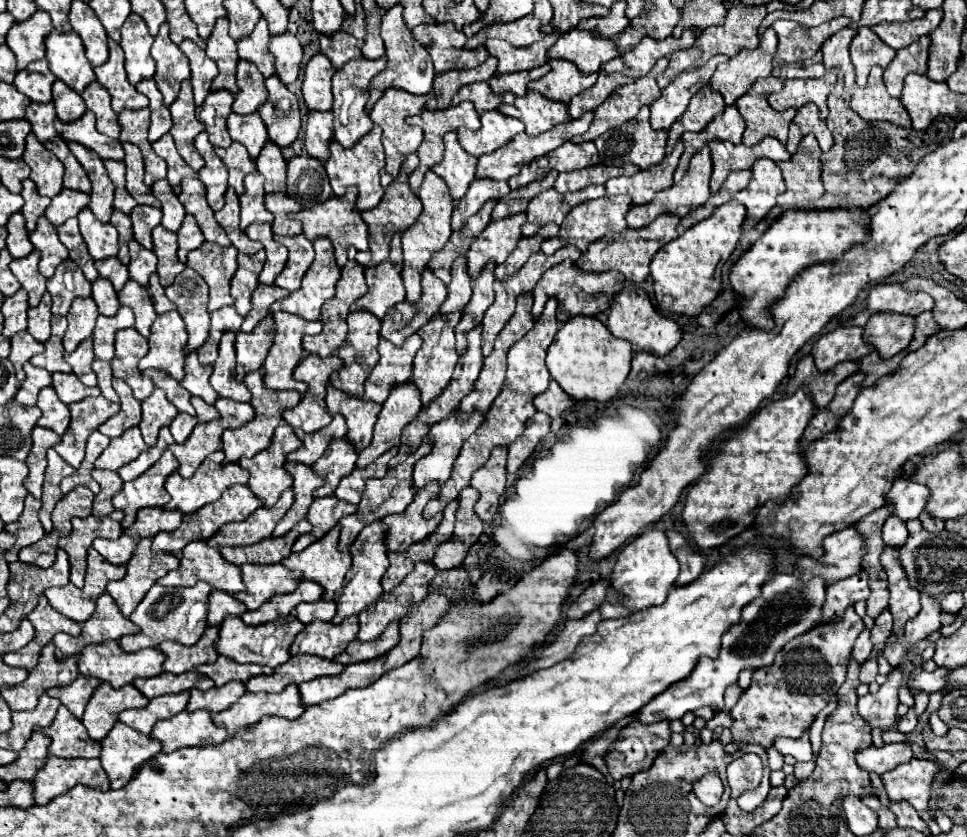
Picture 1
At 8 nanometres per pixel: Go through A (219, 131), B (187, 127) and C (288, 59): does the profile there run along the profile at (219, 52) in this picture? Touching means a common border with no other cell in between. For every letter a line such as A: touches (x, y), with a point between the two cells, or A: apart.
A: touches (223, 89)
B: apart
C: apart

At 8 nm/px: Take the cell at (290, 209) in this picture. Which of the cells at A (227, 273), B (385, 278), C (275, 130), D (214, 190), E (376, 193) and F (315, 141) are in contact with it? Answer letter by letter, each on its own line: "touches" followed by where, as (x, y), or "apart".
A: apart
B: apart
C: apart
D: apart
E: apart
F: apart

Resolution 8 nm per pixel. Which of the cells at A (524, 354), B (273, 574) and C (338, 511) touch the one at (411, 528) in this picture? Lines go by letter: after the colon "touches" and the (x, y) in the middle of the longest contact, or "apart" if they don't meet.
A: touches (424, 508)
B: apart
C: apart

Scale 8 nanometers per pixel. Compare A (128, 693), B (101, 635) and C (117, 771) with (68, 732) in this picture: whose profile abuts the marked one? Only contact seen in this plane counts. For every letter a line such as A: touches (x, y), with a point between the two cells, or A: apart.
A: touches (88, 733)
B: apart
C: touches (100, 749)

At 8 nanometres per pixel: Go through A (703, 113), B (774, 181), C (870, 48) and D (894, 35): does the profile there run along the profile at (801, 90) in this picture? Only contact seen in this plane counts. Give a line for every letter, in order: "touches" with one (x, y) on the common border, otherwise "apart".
A: apart
B: apart
C: apart
D: apart

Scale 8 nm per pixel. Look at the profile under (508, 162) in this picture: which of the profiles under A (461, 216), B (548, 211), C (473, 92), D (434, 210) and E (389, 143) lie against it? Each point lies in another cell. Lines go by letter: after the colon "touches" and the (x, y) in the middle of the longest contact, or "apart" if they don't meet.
A: touches (492, 179)
B: apart
C: apart
D: apart
E: apart

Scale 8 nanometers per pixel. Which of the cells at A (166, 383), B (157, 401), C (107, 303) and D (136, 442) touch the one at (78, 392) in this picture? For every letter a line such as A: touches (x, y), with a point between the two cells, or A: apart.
A: apart
B: apart
C: apart
D: apart

